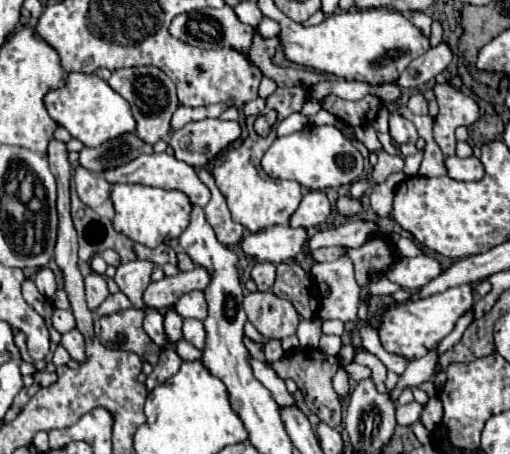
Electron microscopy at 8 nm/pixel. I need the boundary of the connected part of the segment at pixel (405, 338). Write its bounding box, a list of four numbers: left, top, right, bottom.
[380,285,474,359]

